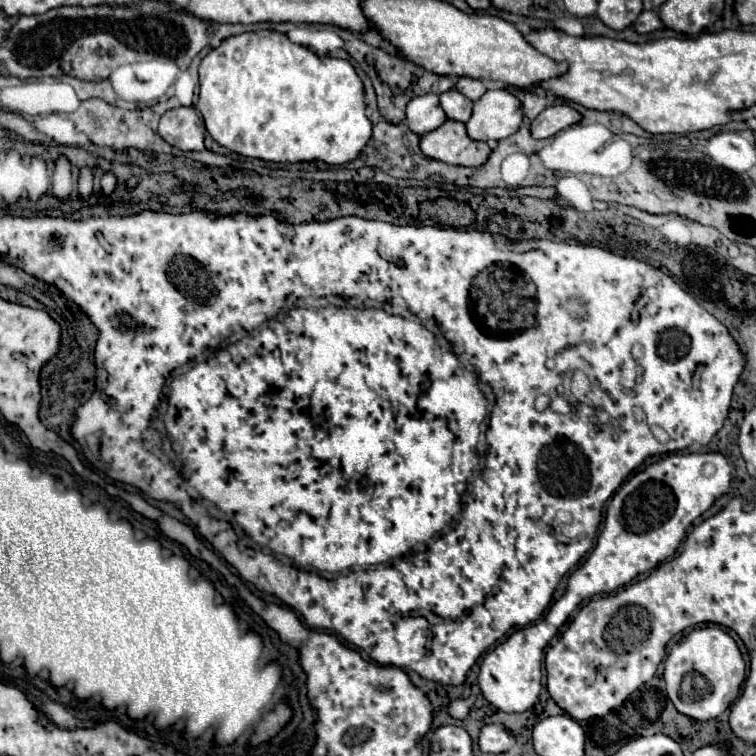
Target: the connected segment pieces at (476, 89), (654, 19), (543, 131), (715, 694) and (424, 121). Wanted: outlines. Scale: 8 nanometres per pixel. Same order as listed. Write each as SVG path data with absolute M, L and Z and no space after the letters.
M458 78L458 82L456 82L456 90L460 92L460 94L464 94L466 98L470 98L470 100L478 100L484 92L486 92L486 86L480 82L480 80L474 80L474 78Z
M640 12L640 16L636 18L636 22L634 22L634 30L636 32L640 32L640 34L646 34L646 32L654 32L654 30L658 30L662 26L662 20L660 20L660 16L658 16L658 12Z
M554 104L548 106L534 122L530 128L532 138L550 138L556 132L576 124L580 120L580 114L576 110L572 110L568 104Z
M718 626L694 628L676 642L664 660L666 692L676 710L692 720L706 722L720 716L738 698L746 678L746 664L736 642Z
M436 94L414 96L406 106L406 122L408 122L408 128L420 136L444 124L446 116L444 116L444 110L440 108L438 96Z

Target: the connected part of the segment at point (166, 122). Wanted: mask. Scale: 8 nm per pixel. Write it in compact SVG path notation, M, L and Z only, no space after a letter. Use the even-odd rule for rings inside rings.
M192 106L168 110L160 118L158 132L168 144L172 144L184 152L204 150L204 132L200 126L200 118Z

